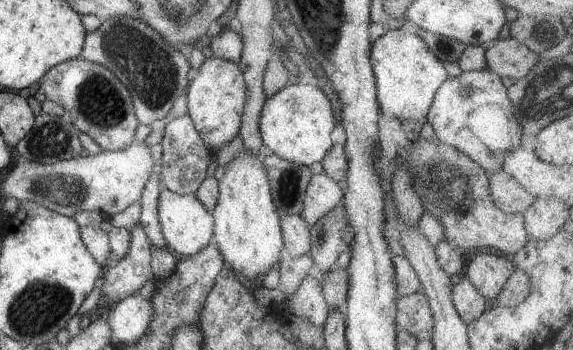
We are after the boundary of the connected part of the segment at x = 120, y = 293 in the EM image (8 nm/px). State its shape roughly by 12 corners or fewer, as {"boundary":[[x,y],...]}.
{"boundary":[[141,223],[130,247],[105,269],[100,302],[109,308],[149,281],[152,244]]}

